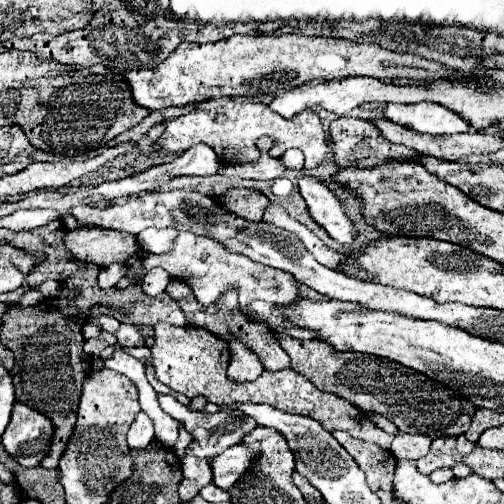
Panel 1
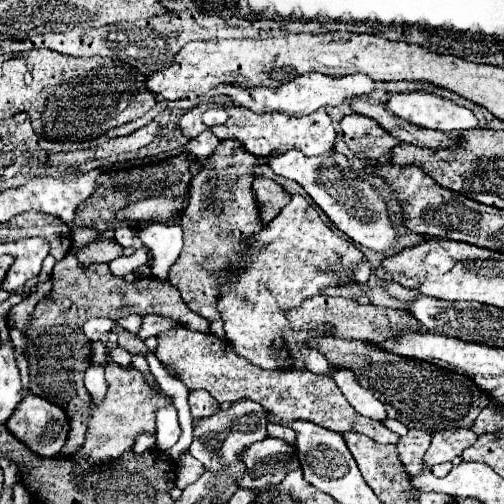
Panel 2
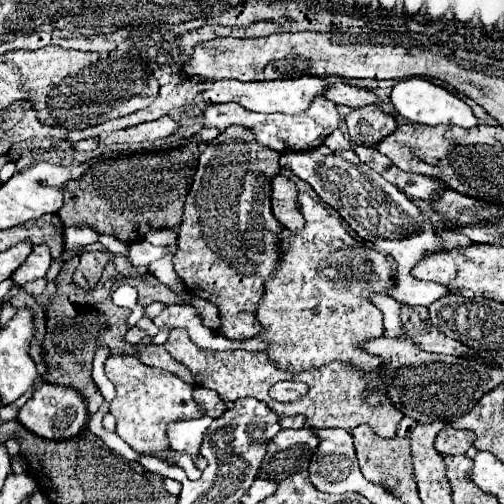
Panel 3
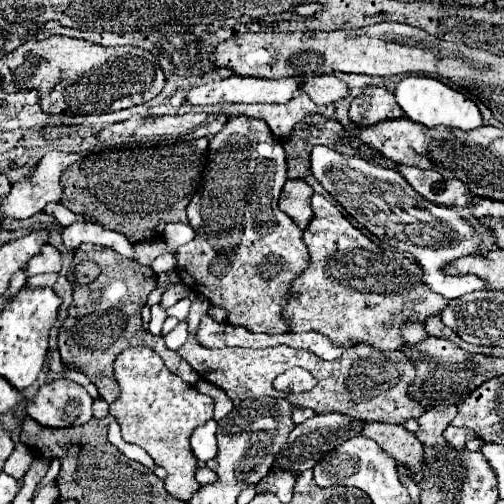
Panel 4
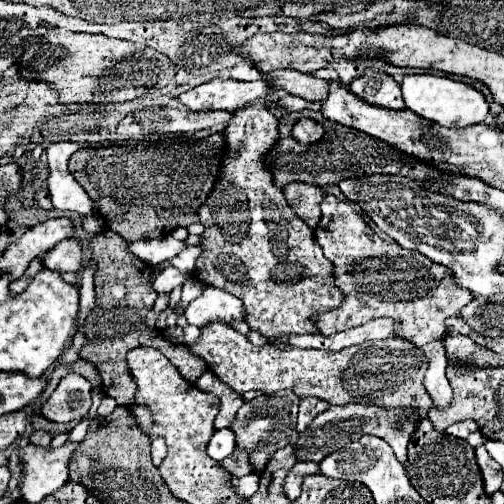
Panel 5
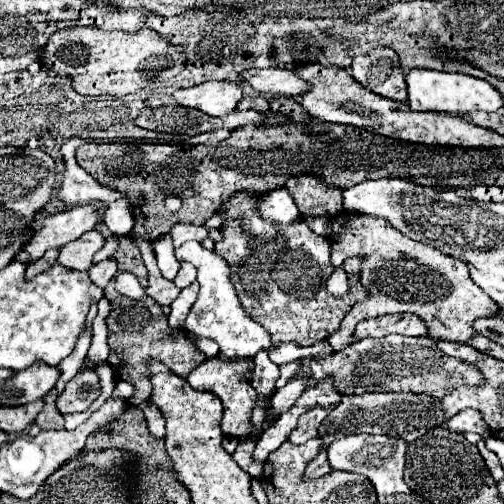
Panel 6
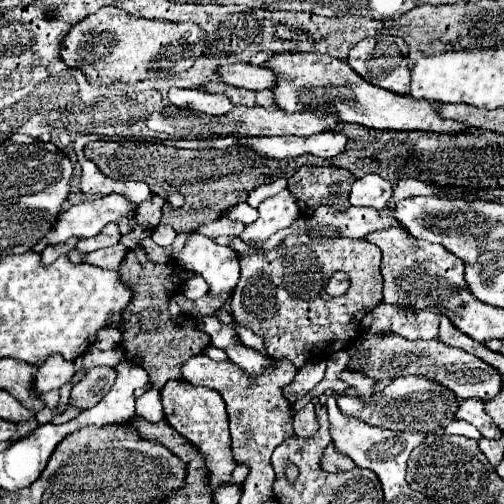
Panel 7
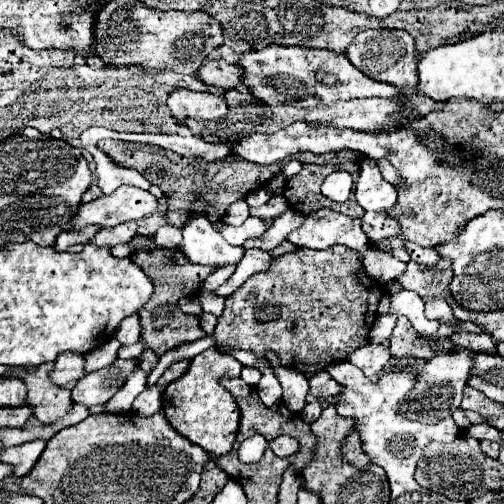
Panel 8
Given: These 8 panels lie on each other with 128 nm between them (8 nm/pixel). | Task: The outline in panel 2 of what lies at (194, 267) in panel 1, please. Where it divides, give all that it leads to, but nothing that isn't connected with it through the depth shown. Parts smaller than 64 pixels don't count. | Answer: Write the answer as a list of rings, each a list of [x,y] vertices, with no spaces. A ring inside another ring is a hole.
[[[292,196],[292,200],[270,224],[246,240],[246,248],[238,256],[238,262],[214,258],[206,260],[204,268],[220,274],[216,308],[224,320],[226,340],[232,342],[232,348],[240,358],[264,370],[296,368],[332,376],[356,412],[382,422],[386,418],[384,404],[376,400],[376,396],[372,396],[366,388],[358,386],[352,372],[334,370],[326,356],[314,348],[306,348],[304,344],[316,338],[316,334],[290,330],[288,318],[284,316],[286,308],[302,304],[306,298],[320,294],[324,288],[336,288],[330,284],[332,280],[350,280],[350,270],[362,258],[366,256],[348,238],[342,238],[338,232],[326,226],[318,212],[302,196]],[[224,272],[230,272],[228,280],[222,276]]]

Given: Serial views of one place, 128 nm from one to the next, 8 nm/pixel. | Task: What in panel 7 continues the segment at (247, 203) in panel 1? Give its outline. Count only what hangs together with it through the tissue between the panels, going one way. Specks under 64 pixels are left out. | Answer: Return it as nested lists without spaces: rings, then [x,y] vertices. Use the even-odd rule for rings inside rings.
[[[302,166],[294,176],[288,178],[288,190],[296,196],[300,214],[308,218],[318,206],[326,204],[336,210],[346,210],[348,192],[354,176],[342,168],[314,168]]]

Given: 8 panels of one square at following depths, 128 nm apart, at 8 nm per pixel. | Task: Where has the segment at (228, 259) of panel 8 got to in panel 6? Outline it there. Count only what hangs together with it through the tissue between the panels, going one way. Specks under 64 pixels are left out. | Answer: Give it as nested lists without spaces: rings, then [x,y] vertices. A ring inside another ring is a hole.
[[[194,240],[184,242],[182,246],[174,248],[174,254],[180,262],[192,262],[198,270],[197,281],[200,291],[198,300],[194,302],[190,314],[186,316],[184,323],[186,332],[190,332],[194,336],[208,336],[208,338],[216,340],[220,346],[220,352],[226,354],[228,358],[234,358],[234,356],[254,358],[256,352],[266,350],[274,364],[286,364],[286,362],[294,362],[304,356],[326,356],[332,352],[332,346],[326,340],[320,340],[318,344],[312,344],[312,346],[298,346],[298,344],[290,344],[290,342],[272,344],[270,334],[244,312],[244,308],[234,292],[234,286],[230,282],[228,264],[224,264],[224,260],[220,256],[212,254],[212,250],[202,248],[202,244],[194,242]]]

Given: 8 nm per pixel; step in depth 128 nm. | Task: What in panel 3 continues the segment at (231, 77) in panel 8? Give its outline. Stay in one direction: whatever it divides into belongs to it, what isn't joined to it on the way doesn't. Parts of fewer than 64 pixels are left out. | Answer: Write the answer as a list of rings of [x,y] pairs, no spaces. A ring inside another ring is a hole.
[[[332,84],[324,96],[326,96],[328,100],[332,100],[334,104],[342,104],[342,106],[348,106],[348,108],[378,106],[382,112],[392,114],[392,116],[398,118],[396,110],[392,108],[390,102],[384,102],[384,100],[380,100],[376,94],[372,94],[372,92],[368,92],[368,90],[354,88],[354,86],[350,86],[350,84]]]

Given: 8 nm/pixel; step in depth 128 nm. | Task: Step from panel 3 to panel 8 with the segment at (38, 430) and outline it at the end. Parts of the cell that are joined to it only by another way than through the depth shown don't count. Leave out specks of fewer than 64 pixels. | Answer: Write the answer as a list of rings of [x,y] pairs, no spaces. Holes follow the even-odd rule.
[[[114,360],[110,366],[96,370],[92,374],[86,374],[70,394],[72,402],[82,404],[86,408],[108,402],[116,392],[116,388],[124,384],[128,372],[136,368],[136,364],[138,360]]]

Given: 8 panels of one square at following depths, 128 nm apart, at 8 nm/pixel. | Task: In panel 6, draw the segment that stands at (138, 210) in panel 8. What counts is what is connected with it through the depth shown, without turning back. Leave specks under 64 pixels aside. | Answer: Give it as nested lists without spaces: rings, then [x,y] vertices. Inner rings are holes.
[[[74,206],[70,210],[52,214],[44,220],[44,226],[32,234],[32,238],[22,246],[30,256],[28,262],[34,262],[44,256],[50,248],[62,248],[64,244],[76,240],[88,230],[94,230],[100,212],[94,206]]]

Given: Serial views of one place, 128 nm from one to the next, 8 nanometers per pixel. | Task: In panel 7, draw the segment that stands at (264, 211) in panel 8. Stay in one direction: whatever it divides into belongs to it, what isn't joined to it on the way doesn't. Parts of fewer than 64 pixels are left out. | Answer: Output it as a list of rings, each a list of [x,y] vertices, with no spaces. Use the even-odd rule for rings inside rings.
[[[238,204],[236,208],[230,208],[224,216],[230,220],[238,220],[242,224],[254,224],[258,220],[258,210],[248,204]]]

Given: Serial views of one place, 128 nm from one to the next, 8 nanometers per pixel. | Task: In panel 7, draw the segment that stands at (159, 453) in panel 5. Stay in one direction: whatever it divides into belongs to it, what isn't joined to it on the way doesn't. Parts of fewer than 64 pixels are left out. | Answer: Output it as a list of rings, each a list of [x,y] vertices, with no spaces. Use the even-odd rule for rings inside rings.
[[[146,390],[140,398],[136,398],[136,414],[146,418],[152,424],[164,420],[160,392],[158,390]]]

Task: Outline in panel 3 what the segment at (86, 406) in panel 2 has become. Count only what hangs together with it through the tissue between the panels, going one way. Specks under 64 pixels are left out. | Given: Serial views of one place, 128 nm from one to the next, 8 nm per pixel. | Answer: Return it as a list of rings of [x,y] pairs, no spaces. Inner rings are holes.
[[[74,256],[65,263],[58,276],[56,276],[56,282],[58,282],[56,288],[58,290],[56,290],[54,298],[50,300],[50,304],[46,304],[46,308],[44,308],[46,310],[46,336],[44,336],[40,346],[44,348],[44,360],[42,362],[48,368],[48,372],[44,376],[44,382],[74,388],[76,392],[80,392],[86,398],[88,420],[90,420],[90,416],[96,414],[98,408],[104,402],[100,390],[92,384],[92,376],[90,376],[92,356],[94,356],[96,348],[98,346],[108,346],[110,352],[114,352],[114,354],[134,352],[134,346],[130,346],[122,340],[122,336],[128,332],[126,318],[130,316],[130,310],[116,306],[110,298],[110,292],[114,292],[120,284],[130,284],[138,290],[138,304],[152,304],[152,302],[192,304],[196,308],[196,312],[200,314],[200,318],[202,318],[202,322],[206,327],[216,331],[219,330],[221,322],[220,314],[216,312],[214,304],[208,304],[206,300],[200,300],[200,298],[190,298],[190,294],[178,296],[174,290],[164,286],[152,274],[142,274],[138,278],[124,278],[116,272],[112,262],[106,264],[106,268],[102,272],[102,278],[100,278],[100,282],[94,290],[76,288],[76,286],[72,286],[72,276],[78,263],[79,259]]]

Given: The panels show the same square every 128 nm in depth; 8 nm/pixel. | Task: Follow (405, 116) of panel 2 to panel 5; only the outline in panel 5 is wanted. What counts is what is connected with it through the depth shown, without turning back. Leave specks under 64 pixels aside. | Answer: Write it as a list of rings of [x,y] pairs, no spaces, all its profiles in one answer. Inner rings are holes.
[[[414,74],[414,76],[404,76],[402,84],[402,98],[406,102],[406,108],[412,110],[414,114],[436,122],[440,126],[448,128],[466,128],[472,124],[486,122],[488,118],[488,104],[484,96],[474,90],[468,84],[450,80],[446,76],[434,76],[434,74]]]

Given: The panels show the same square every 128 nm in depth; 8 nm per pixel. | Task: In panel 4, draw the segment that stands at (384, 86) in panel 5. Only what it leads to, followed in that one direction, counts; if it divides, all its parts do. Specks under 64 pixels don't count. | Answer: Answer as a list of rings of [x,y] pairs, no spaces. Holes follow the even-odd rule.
[[[378,86],[366,88],[358,98],[352,100],[350,110],[348,110],[350,122],[356,124],[358,128],[366,128],[384,120],[396,120],[402,116],[404,112],[396,104],[394,94]]]

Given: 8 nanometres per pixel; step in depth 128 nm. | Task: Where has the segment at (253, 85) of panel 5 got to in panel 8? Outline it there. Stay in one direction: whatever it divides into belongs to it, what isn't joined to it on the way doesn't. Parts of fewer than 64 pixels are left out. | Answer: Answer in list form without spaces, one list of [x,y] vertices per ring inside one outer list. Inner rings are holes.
[[[176,88],[168,96],[168,108],[176,120],[196,118],[196,120],[218,120],[228,112],[228,104],[222,96],[194,92],[188,88]]]

